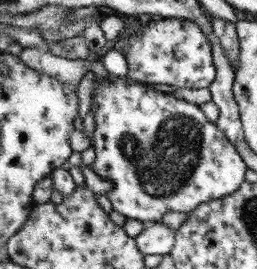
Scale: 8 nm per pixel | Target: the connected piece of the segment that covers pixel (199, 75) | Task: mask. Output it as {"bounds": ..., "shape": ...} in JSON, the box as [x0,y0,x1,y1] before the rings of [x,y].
{"bounds":[121,18,217,88],"shape":[[[148,18],[143,29],[127,34],[121,45],[124,45],[128,75],[139,82],[169,84],[177,88],[209,88],[217,79],[213,42],[209,40],[209,34],[192,20]]]}

